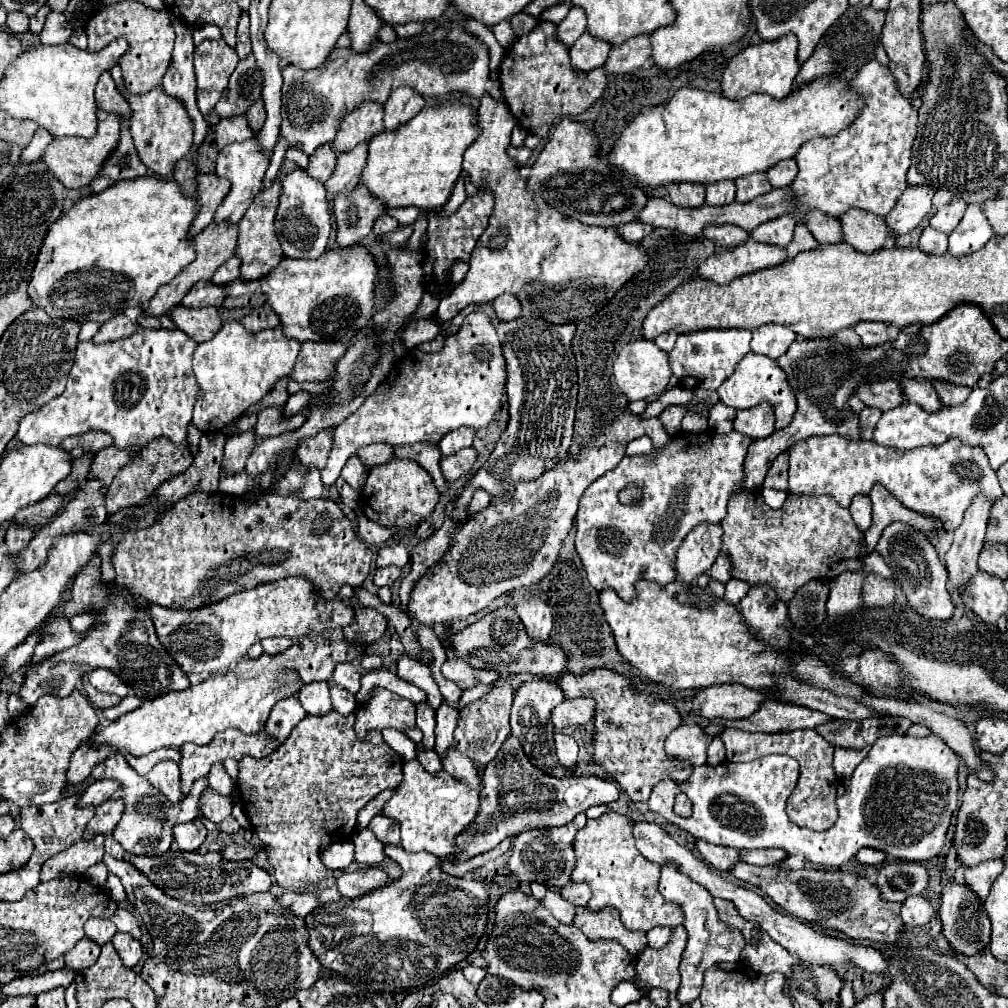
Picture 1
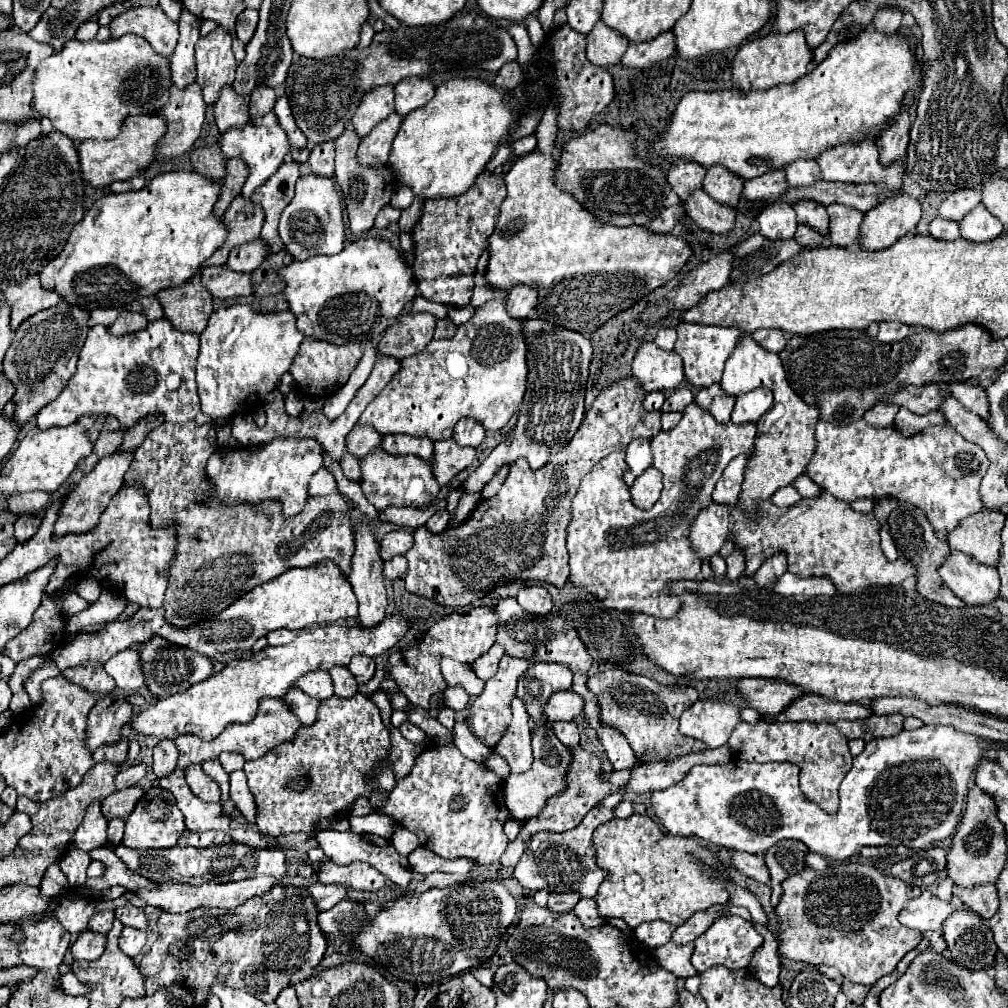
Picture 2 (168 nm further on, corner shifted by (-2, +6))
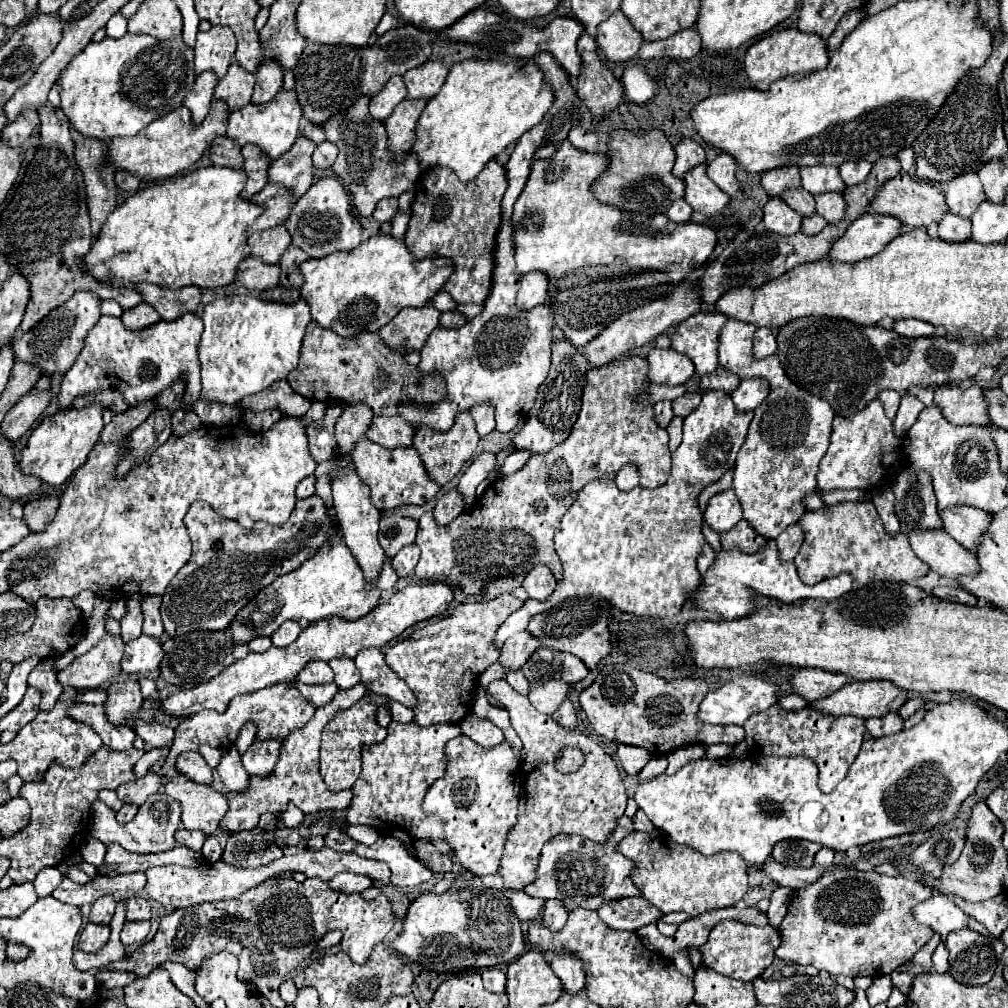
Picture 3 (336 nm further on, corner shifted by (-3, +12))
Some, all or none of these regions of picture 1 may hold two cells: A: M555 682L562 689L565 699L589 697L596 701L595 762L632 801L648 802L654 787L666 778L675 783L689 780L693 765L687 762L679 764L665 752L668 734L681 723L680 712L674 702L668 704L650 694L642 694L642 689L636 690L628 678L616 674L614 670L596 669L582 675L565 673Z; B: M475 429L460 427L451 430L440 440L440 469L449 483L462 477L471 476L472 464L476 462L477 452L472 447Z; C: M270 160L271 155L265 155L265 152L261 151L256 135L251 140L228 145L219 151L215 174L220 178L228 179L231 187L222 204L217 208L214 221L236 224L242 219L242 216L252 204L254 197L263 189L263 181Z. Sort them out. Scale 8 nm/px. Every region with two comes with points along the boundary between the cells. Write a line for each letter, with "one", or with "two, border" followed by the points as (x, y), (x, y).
A: one
B: two, border (471, 447), (463, 447), (450, 454), (440, 455)
C: one

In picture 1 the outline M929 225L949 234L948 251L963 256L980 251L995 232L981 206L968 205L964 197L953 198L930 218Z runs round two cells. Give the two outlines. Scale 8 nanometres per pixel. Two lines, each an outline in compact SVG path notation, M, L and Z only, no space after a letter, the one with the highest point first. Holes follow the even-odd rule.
M955 197L946 206L936 211L934 216L930 218L929 225L939 232L950 235L952 230L962 221L968 206L964 197Z
M969 205L962 221L949 235L948 251L953 256L963 256L980 251L995 232L981 206Z

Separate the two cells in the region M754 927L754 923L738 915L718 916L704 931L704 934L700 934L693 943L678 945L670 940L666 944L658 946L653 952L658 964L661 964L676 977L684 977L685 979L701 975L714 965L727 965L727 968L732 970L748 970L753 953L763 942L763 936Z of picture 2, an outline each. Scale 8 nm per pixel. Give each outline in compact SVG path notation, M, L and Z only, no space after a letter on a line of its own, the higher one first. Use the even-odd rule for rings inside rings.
M738 915L715 918L709 928L704 931L704 934L700 934L693 942L694 950L691 955L691 963L696 969L697 975L705 973L714 965L727 965L727 968L732 970L748 970L753 953L763 942L763 936L754 927L754 923Z
M670 940L666 944L658 946L653 952L658 964L661 964L676 977L688 979L688 977L697 975L696 969L691 963L693 950L693 943L678 945Z

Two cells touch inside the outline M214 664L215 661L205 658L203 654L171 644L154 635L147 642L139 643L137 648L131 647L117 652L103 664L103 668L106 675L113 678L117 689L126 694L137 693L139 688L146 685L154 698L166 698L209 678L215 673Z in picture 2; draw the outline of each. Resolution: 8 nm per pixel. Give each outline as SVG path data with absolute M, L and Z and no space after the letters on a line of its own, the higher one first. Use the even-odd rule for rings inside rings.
M158 635L149 638L147 642L139 643L137 654L140 657L145 685L154 698L166 698L183 692L189 686L206 680L215 673L215 661L205 658L203 654L186 649L186 647L171 644Z
M136 647L117 652L103 664L103 668L106 675L113 678L117 689L126 694L137 693L145 685Z

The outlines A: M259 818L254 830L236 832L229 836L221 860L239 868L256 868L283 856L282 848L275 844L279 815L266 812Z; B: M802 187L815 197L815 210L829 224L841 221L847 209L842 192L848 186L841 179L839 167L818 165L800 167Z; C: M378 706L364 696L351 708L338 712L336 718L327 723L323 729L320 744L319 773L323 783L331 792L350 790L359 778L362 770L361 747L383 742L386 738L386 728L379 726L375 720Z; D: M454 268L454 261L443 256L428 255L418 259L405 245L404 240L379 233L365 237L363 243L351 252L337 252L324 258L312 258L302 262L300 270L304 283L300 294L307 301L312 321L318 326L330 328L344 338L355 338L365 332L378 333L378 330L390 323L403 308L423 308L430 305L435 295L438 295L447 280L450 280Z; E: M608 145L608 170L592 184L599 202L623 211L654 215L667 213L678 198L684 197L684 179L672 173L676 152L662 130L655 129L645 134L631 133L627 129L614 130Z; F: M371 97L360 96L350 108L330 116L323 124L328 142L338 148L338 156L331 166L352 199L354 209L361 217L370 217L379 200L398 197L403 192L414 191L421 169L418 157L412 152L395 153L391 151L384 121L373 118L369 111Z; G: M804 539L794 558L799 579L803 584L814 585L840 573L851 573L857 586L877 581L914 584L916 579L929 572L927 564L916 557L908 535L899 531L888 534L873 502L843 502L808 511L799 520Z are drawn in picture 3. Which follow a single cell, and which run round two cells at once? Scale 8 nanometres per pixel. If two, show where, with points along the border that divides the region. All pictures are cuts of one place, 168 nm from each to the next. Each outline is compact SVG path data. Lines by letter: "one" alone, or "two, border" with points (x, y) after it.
A: one
B: two, border (841, 193), (829, 191), (814, 195)
C: one
D: one
E: one
F: one
G: one

